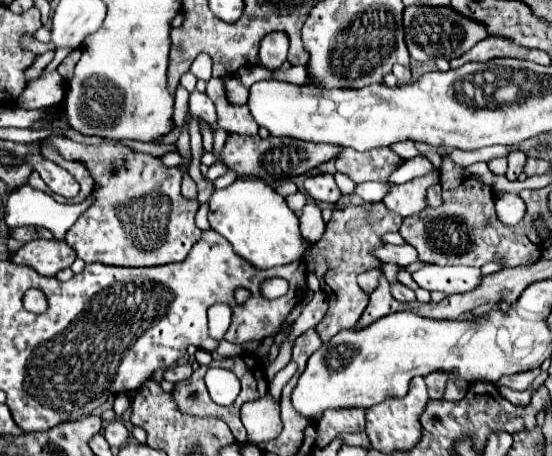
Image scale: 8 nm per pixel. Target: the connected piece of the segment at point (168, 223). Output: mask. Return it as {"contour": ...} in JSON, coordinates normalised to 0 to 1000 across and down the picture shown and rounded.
{"contour":[[[98,298],[69,316],[94,316],[116,346],[149,355],[170,395],[167,452],[120,513],[123,539],[134,544],[141,566],[156,579],[293,583],[330,575],[344,544],[362,526],[366,513],[351,491],[359,443],[341,443],[326,425],[333,382],[326,368],[304,368],[290,346],[243,333],[217,311],[141,316],[116,298]]]}

